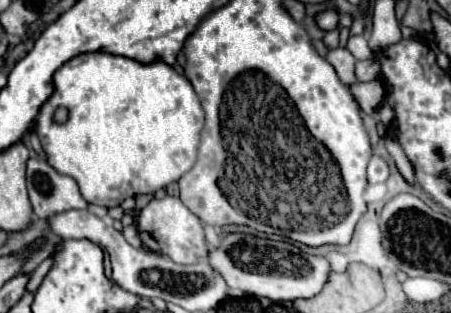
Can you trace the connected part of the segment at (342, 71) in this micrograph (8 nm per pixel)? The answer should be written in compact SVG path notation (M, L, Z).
M332 49L328 51L326 55L326 61L336 69L338 77L342 79L342 83L346 85L354 85L358 79L356 79L356 73L354 73L354 65L356 65L356 59L354 55L348 51L348 49Z

